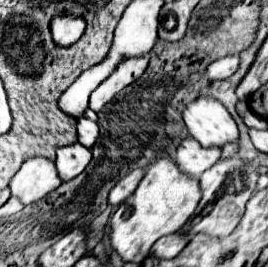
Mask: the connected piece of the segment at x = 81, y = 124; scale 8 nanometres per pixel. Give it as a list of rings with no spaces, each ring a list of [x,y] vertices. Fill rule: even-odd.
[[[78,117],[78,143],[92,147],[98,139],[98,125],[86,117]]]

